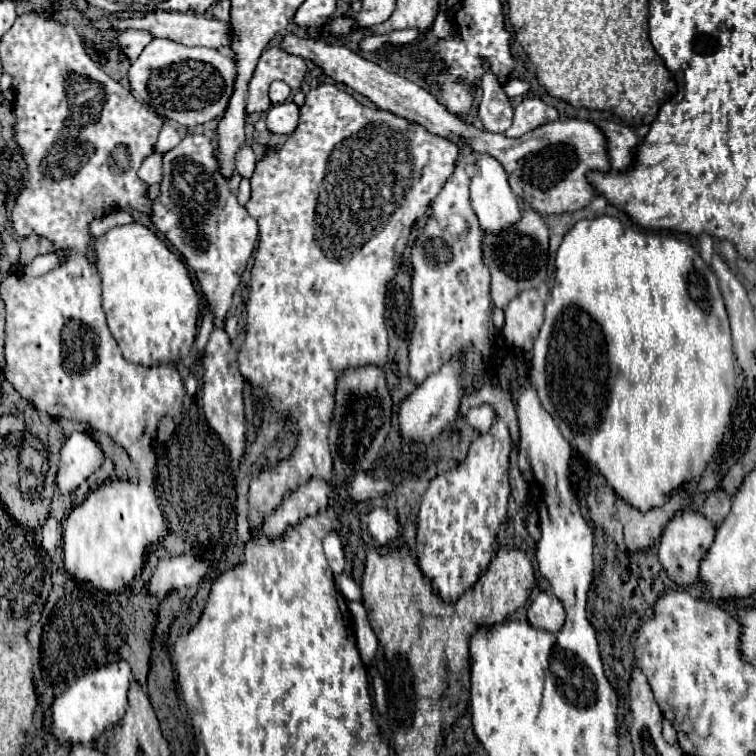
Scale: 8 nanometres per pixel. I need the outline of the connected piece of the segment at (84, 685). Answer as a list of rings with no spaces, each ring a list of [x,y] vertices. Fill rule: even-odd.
[[[117,660],[81,676],[53,702],[53,734],[69,744],[93,742],[107,726],[115,726],[127,710],[127,690],[131,680],[131,666]]]

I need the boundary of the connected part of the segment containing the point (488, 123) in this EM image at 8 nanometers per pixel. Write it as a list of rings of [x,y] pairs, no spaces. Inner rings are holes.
[[[485,74],[481,80],[483,98],[479,104],[479,118],[487,132],[505,132],[511,126],[513,118],[513,106],[495,80],[495,76]]]

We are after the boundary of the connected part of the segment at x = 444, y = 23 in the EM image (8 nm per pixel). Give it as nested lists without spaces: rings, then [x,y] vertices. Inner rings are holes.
[[[439,14],[431,26],[431,34],[437,38],[451,38],[451,20],[447,14]]]

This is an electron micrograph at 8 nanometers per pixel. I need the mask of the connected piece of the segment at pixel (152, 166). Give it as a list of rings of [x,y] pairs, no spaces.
[[[153,152],[151,156],[147,156],[137,172],[139,180],[143,180],[145,184],[159,184],[161,180],[161,154]]]

